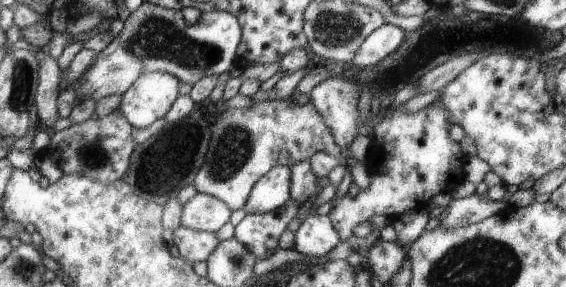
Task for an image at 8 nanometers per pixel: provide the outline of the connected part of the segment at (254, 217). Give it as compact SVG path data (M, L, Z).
M288 199L286 204L262 214L247 214L241 222L235 226L234 240L242 242L254 256L258 256L260 260L270 258L272 254L276 252L280 235L287 229L288 224L292 221L292 218L297 216L298 210L301 206L298 206L296 200Z

